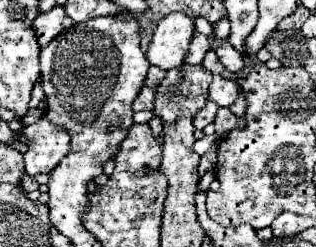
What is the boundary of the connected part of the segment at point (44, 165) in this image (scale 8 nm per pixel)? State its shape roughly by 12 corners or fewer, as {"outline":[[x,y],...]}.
{"outline":[[46,114],[26,126],[28,174],[46,174],[66,156],[70,136]]}

